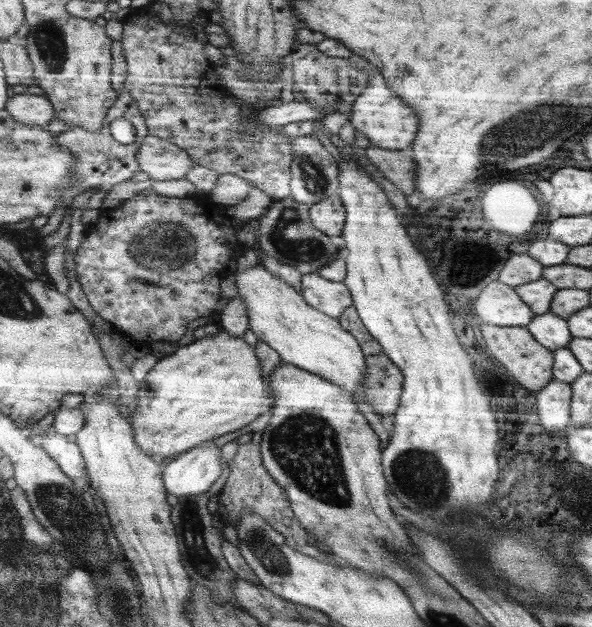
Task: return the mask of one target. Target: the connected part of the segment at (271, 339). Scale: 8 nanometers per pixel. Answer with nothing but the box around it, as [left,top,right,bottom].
[235,264,367,402]

